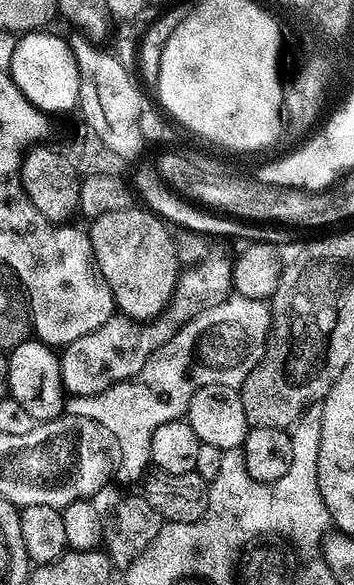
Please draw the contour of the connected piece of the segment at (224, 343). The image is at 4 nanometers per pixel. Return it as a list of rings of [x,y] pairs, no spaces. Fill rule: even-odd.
[[[228,295],[213,306],[197,313],[192,320],[182,324],[164,344],[156,348],[155,353],[148,358],[145,366],[132,380],[122,380],[109,390],[97,396],[72,396],[66,401],[65,412],[69,416],[84,416],[110,432],[119,432],[117,440],[123,440],[120,448],[131,452],[131,436],[139,436],[139,432],[153,432],[157,426],[165,422],[180,419],[186,413],[187,402],[191,395],[201,386],[229,386],[239,388],[243,380],[262,361],[267,353],[267,341],[271,335],[271,305],[266,300],[254,300],[244,296]],[[127,424],[135,428],[135,432],[127,432]]]

